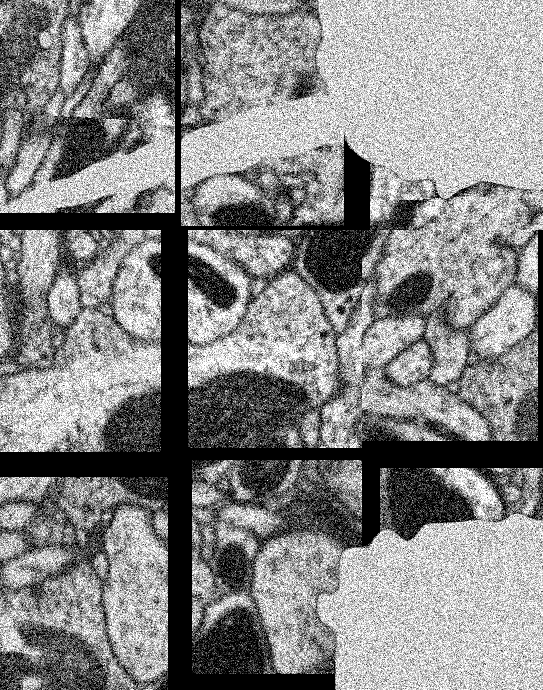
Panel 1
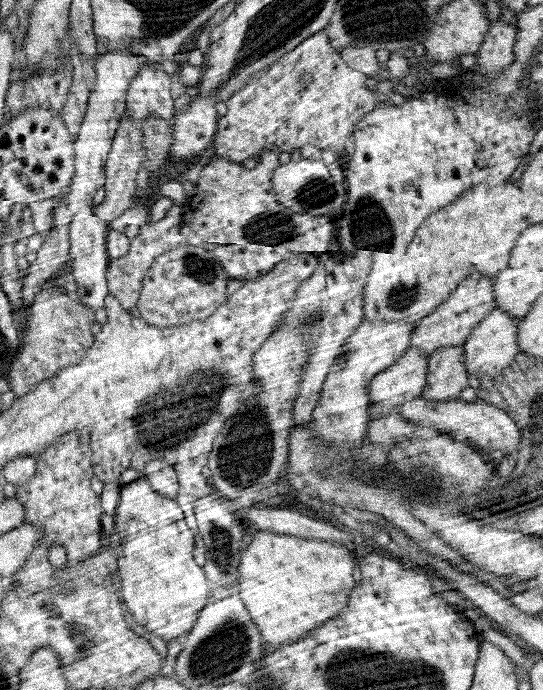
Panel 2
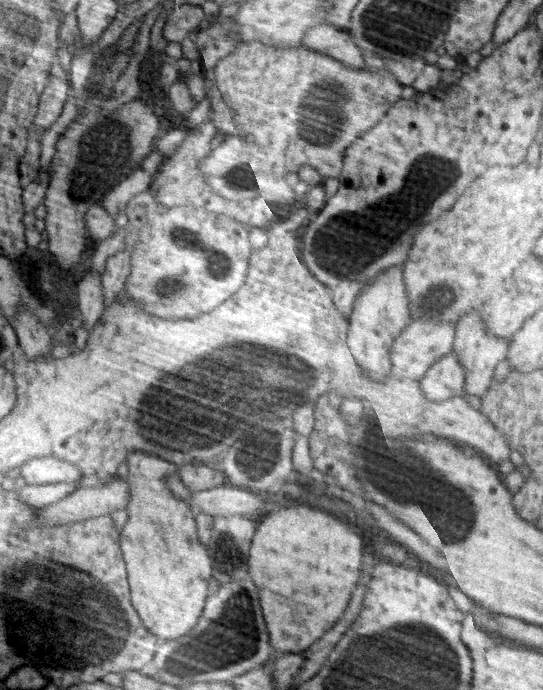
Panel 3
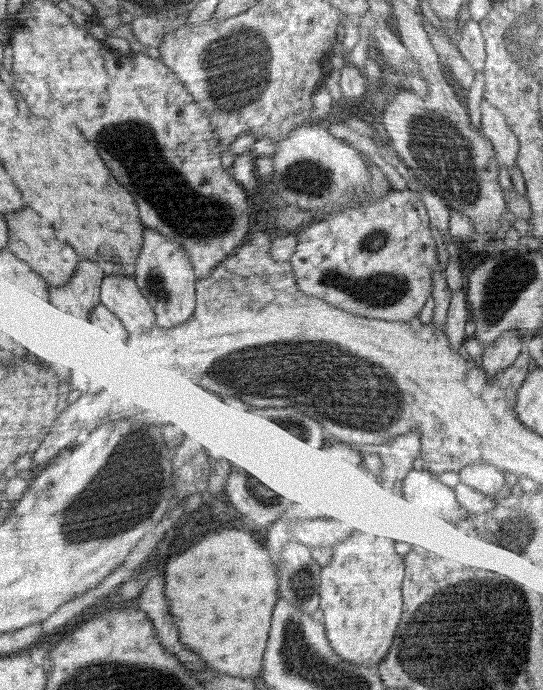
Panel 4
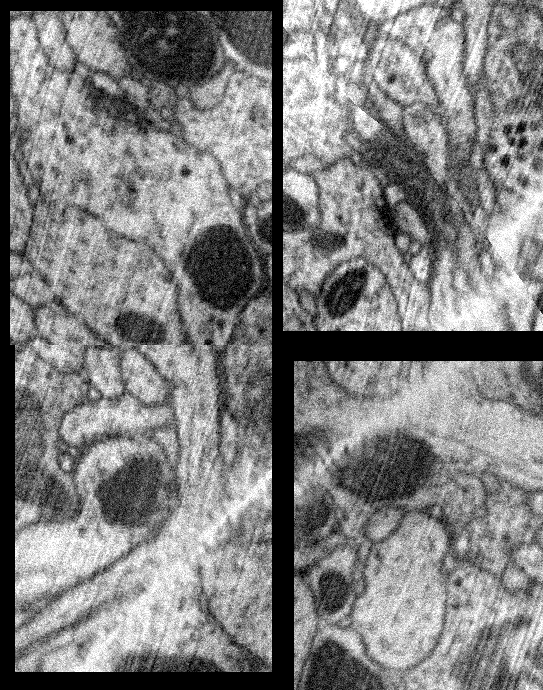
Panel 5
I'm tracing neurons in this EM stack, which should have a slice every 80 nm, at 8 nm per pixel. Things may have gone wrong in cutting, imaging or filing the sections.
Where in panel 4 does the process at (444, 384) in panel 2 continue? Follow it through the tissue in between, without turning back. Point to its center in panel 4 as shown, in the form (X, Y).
(74, 302)

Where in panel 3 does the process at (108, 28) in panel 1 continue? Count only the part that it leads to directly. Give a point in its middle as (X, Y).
(95, 10)

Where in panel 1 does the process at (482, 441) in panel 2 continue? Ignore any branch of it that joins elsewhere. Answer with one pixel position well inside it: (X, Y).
(430, 406)

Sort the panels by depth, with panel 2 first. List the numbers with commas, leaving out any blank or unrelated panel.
2, 5, 1, 3, 4

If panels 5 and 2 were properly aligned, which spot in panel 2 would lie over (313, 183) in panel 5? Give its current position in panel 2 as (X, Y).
(266, 176)

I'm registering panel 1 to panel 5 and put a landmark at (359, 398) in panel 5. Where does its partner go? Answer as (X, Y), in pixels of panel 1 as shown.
(202, 345)

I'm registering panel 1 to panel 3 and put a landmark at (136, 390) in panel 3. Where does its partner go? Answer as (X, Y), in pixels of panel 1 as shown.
(108, 409)

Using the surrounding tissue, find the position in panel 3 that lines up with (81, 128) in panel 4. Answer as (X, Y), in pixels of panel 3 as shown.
(479, 164)

